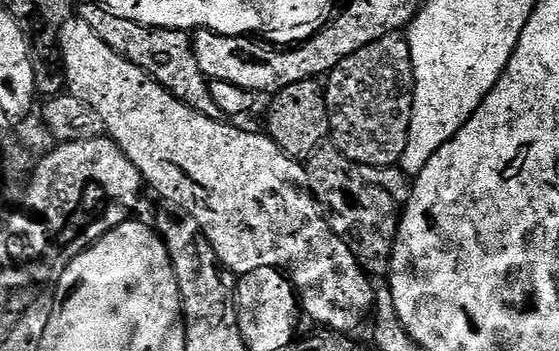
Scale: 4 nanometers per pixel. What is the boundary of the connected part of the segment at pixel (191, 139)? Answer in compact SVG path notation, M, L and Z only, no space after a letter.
M82 16L66 20L58 39L59 50L64 57L62 73L67 93L78 96L78 100L86 100L86 104L102 116L107 137L120 145L122 152L138 168L141 179L147 185L149 182L164 202L186 208L186 212L198 220L202 232L206 232L206 240L210 240L225 268L237 276L258 268L283 268L296 287L303 313L305 310L329 331L351 335L356 332L352 330L369 321L376 300L373 279L365 274L354 252L350 252L350 248L346 248L343 240L328 226L306 185L308 171L297 159L286 156L286 152L282 152L282 148L278 148L267 133L239 130L236 124L199 114L193 106L179 102L141 66L136 66L107 46Z

